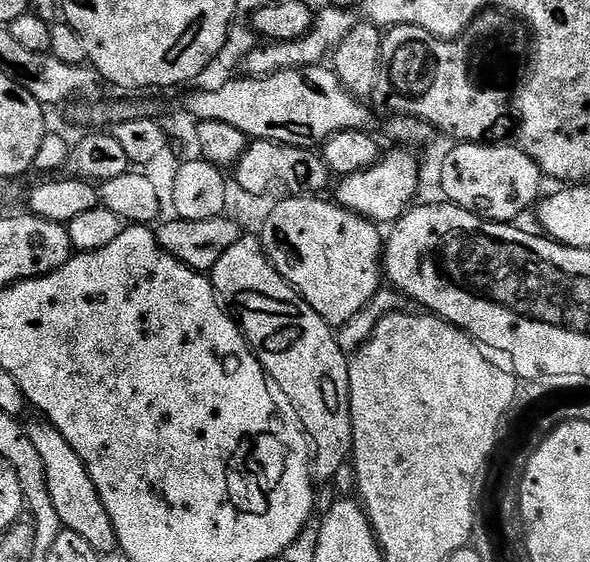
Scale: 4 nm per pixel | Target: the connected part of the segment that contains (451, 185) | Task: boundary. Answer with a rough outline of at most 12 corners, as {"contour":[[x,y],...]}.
{"contour":[[456,143],[443,198],[512,223],[541,198],[519,146]]}

